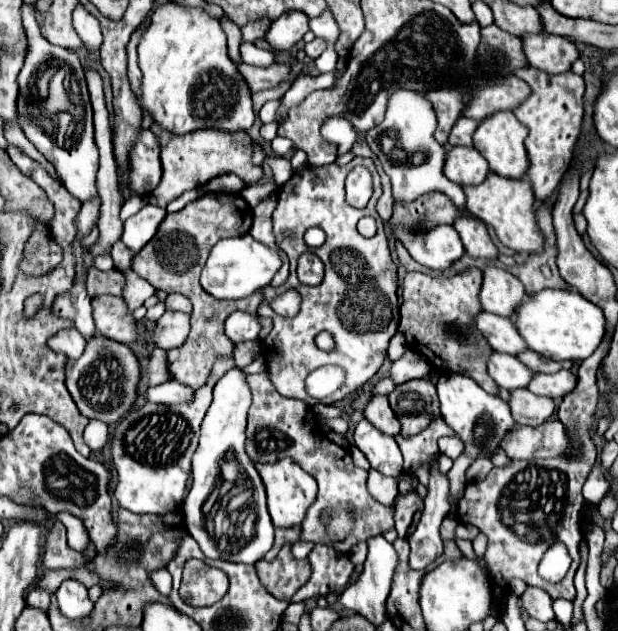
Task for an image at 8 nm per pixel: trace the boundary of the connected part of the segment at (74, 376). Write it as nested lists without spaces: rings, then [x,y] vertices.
[[[99,333],[87,341],[85,353],[65,371],[65,385],[77,403],[81,415],[89,419],[101,419],[105,423],[119,421],[135,401],[135,389],[139,381],[139,363],[133,351],[117,341],[105,339]]]

